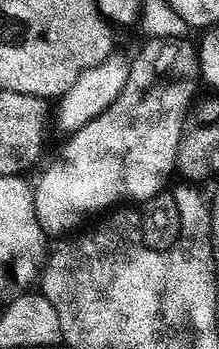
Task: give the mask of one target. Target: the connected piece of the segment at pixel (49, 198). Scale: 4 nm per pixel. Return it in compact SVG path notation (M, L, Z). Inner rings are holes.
M154 40L147 41L147 46L138 54L138 59L135 57L130 64L130 75L124 84L124 88L120 92L120 96L111 106L107 106L106 111L98 118L91 118L88 124L84 124L84 128L73 131L69 135L70 138L62 146L62 151L54 158L54 163L39 176L38 182L33 183L34 188L34 207L36 208L36 220L40 224L43 235L62 234L58 236L66 236L71 233L70 226L77 224L81 218L89 216L93 210L105 211L107 208L117 207L119 204L142 204L147 198L163 193L167 189L166 181L170 178L170 173L173 175L176 170L178 160L178 145L182 139L182 132L186 125L186 116L191 109L192 103L195 101L194 89L200 86L197 57L190 58L170 58L170 54L166 50L158 50L159 43Z

